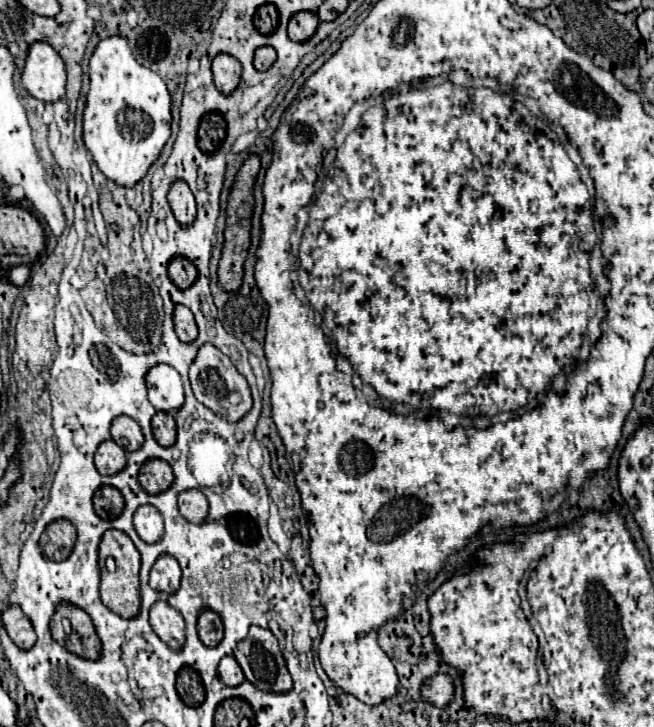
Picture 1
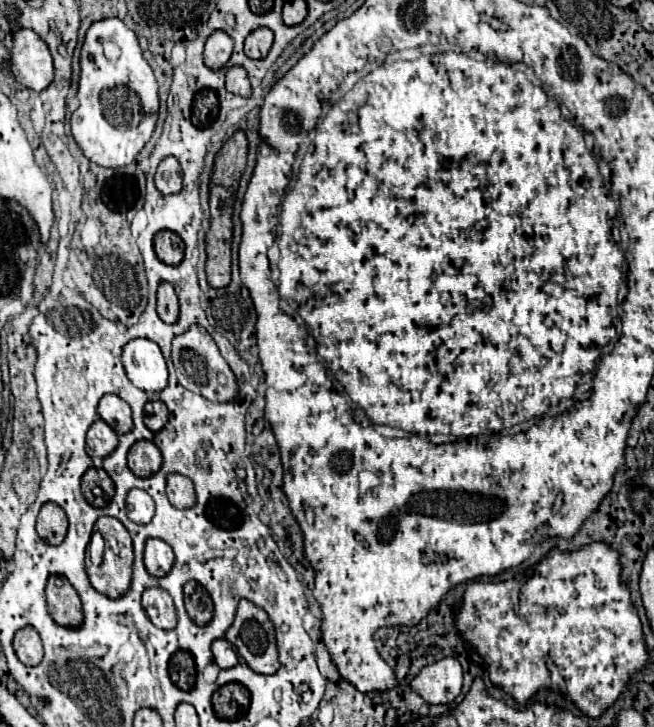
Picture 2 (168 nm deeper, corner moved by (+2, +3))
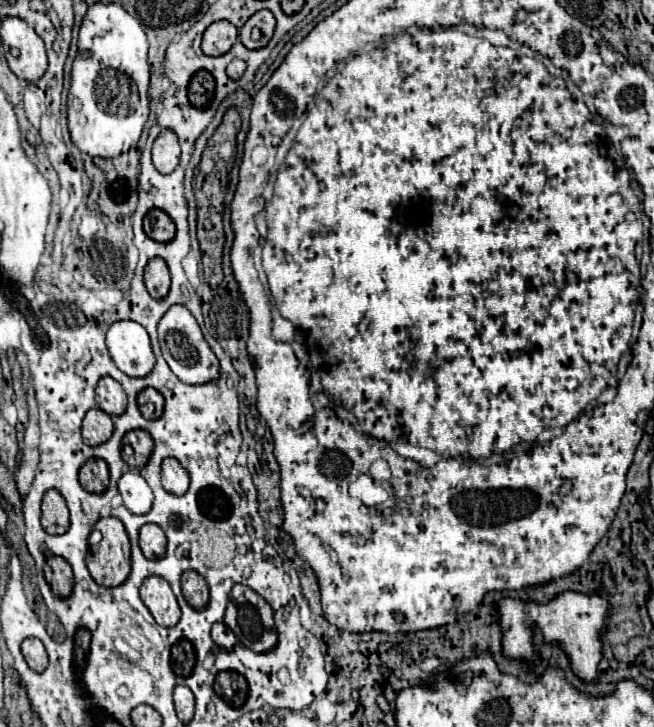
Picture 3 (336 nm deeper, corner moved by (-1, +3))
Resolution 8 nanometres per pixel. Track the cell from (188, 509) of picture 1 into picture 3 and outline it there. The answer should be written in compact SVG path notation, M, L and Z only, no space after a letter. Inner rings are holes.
M165 459L161 465L161 477L165 491L173 495L185 495L189 489L189 473L177 459Z

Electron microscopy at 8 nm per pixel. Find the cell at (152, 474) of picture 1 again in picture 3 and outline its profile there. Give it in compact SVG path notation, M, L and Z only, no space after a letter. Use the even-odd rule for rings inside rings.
M143 429L129 431L123 437L123 461L133 469L145 467L149 457L153 455L153 449L155 449L153 437Z

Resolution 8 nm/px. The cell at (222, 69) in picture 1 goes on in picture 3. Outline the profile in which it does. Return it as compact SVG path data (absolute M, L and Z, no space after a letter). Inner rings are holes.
M217 21L209 25L203 33L203 53L211 57L225 55L237 41L237 27L229 21Z

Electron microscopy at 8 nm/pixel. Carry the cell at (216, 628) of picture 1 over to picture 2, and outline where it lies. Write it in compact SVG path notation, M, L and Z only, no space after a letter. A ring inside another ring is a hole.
M188 581L184 585L184 603L186 603L186 611L190 615L190 619L196 623L196 625L206 625L210 623L212 619L212 611L214 611L214 605L212 605L212 599L206 591L202 591L202 597L198 601L192 601L190 595L194 593L196 589L196 581Z

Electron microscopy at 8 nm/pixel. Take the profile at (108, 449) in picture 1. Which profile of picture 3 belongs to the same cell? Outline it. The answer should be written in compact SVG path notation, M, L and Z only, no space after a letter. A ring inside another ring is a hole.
M91 409L83 421L83 443L89 447L107 443L113 435L113 429L113 419L105 411Z

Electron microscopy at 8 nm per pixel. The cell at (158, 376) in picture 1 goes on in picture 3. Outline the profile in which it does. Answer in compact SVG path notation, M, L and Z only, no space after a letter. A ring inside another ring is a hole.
M117 321L107 331L107 347L115 365L129 377L147 377L155 367L149 333L135 321Z

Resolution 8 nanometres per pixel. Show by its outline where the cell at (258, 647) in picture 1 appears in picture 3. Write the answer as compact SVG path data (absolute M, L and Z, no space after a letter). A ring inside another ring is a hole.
M235 585L231 589L231 601L223 623L235 633L237 641L253 653L267 653L277 647L271 605L245 585Z

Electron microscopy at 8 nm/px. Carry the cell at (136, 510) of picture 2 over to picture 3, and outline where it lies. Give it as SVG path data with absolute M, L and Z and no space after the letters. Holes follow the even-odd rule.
M125 473L119 479L119 493L123 497L123 505L135 513L145 515L151 511L153 505L153 491L149 489L147 481L139 473Z

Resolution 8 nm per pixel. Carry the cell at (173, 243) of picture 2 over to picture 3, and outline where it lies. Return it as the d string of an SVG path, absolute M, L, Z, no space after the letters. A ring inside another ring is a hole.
M159 209L149 211L149 217L145 217L143 229L157 243L169 243L175 237L175 225L173 225L171 217L161 213Z

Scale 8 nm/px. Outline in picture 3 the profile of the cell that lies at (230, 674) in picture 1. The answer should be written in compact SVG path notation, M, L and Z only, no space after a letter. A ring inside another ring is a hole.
M215 623L211 629L211 637L213 641L219 645L221 651L233 651L233 647L237 645L237 639L233 635L231 629L225 629L223 623Z

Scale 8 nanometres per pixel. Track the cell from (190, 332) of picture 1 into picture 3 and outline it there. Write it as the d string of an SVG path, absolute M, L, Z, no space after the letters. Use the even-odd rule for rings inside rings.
M153 259L147 269L145 269L145 285L149 295L155 301L163 301L169 295L169 287L171 287L171 275L169 269L165 265L165 261L161 259Z

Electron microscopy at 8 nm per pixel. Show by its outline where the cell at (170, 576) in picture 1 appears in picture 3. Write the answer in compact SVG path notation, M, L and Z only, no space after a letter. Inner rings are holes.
M143 525L139 531L139 545L147 559L161 559L165 557L167 537L157 525Z

